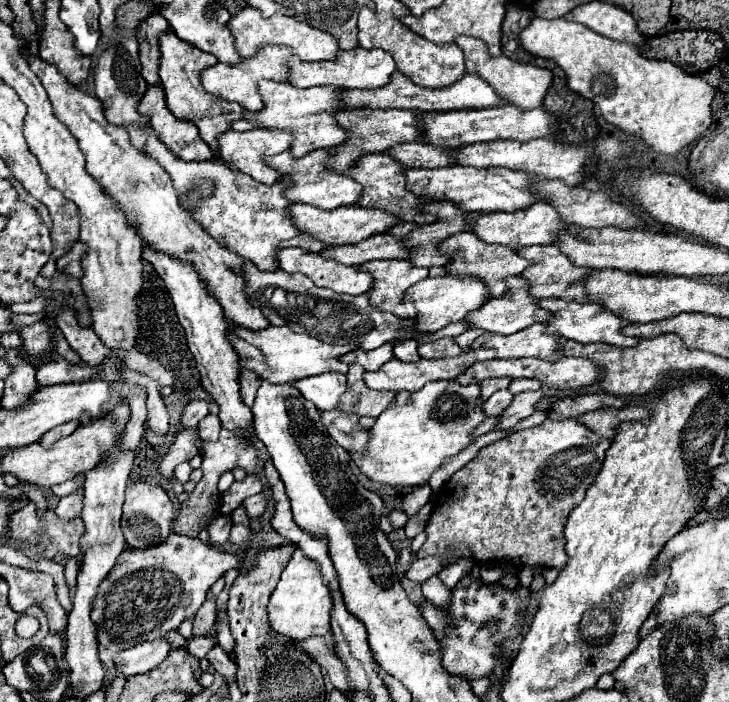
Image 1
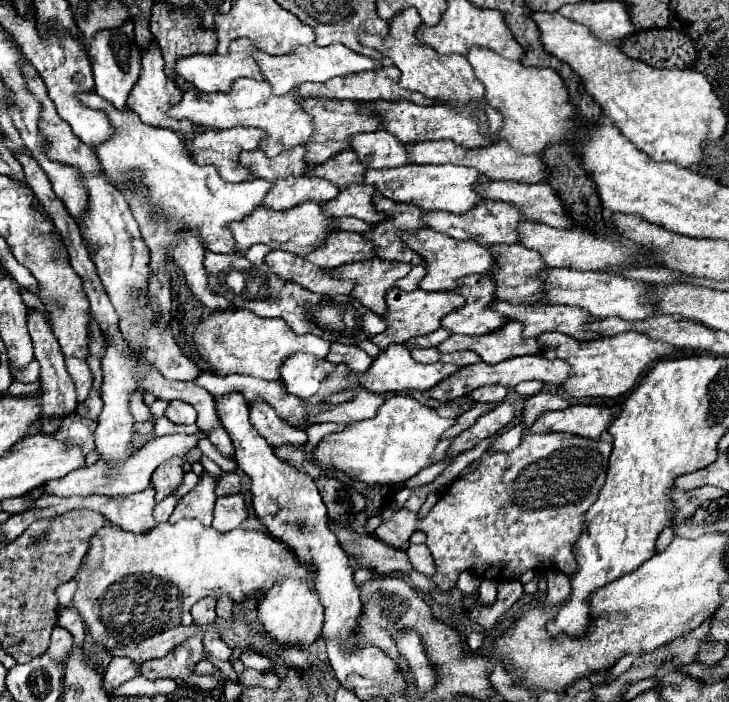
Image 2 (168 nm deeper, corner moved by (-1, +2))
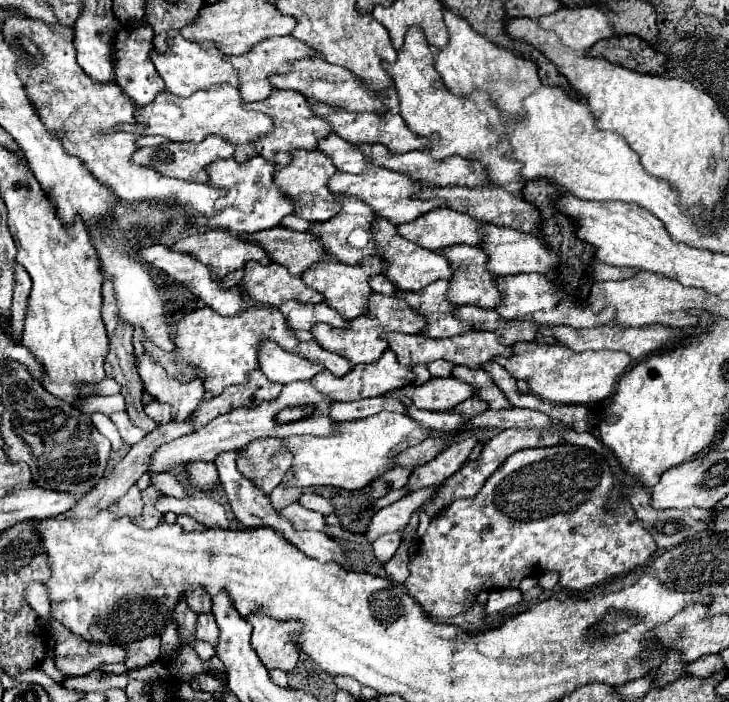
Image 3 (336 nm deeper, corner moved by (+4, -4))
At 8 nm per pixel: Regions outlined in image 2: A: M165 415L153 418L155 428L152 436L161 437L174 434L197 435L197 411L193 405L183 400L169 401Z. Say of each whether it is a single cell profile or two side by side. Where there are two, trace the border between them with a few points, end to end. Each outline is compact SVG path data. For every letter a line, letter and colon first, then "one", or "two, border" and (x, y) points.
A: two, border (164, 416), (174, 424), (194, 424)

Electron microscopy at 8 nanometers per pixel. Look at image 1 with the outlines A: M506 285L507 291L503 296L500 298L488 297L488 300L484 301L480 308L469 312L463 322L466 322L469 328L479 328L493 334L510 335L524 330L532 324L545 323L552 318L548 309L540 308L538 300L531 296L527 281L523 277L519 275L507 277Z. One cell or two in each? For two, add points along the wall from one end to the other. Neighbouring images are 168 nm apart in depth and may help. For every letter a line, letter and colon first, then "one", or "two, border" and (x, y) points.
A: one

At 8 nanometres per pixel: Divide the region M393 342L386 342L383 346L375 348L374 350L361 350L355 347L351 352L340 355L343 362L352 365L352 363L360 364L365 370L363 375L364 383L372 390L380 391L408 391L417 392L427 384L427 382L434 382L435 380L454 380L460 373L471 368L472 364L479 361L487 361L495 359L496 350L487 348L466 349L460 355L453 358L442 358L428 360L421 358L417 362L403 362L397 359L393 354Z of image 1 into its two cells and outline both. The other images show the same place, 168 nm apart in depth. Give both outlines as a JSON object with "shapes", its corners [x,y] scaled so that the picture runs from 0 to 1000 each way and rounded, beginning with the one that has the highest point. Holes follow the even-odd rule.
{"shapes":[[[[535,486],[513,499],[503,500],[487,494],[481,501],[466,506],[466,510],[479,520],[483,520],[483,517],[494,519],[501,528],[516,530],[516,527],[520,527],[523,521],[532,517],[532,513],[540,509],[539,491],[539,487]]],[[[668,496],[639,497],[631,506],[621,510],[606,510],[587,513],[578,510],[572,516],[553,516],[553,513],[539,509],[532,517],[521,523],[516,530],[503,530],[498,534],[499,546],[510,556],[521,557],[560,557],[572,558],[586,547],[597,541],[623,541],[631,531],[646,524],[647,519],[657,514],[679,511],[680,499]]]]}

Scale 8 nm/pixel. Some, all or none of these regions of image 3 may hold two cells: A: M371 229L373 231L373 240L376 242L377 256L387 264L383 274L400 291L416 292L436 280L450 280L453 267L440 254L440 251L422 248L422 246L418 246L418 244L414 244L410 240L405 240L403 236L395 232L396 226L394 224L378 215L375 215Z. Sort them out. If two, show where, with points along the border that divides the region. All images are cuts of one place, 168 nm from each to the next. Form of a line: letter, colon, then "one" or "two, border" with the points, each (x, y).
A: one

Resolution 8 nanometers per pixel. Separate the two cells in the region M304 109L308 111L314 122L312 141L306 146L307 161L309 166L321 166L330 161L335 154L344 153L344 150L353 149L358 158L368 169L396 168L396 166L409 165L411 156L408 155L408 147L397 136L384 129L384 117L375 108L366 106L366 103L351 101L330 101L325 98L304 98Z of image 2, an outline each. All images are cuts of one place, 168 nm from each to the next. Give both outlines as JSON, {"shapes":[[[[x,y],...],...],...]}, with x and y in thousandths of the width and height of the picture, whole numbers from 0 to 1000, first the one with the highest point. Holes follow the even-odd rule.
{"shapes":[[[[417,140],[417,155],[422,158],[431,174],[428,201],[420,208],[424,236],[440,236],[453,229],[460,219],[472,218],[483,212],[483,198],[488,191],[516,189],[527,185],[527,167],[514,154],[502,151],[502,147],[481,144],[453,144],[446,140]]],[[[528,184],[488,191],[483,198],[483,212],[505,241],[543,239],[564,232],[560,209]]]]}

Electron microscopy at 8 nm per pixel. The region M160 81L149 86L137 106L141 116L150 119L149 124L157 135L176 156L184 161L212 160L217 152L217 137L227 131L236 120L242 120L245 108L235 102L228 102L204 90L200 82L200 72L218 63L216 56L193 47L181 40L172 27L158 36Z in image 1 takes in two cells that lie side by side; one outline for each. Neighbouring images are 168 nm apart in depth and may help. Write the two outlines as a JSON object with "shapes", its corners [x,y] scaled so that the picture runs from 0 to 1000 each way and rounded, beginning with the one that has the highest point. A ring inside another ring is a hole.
{"shapes":[[[[230,38],[228,46],[221,46],[217,57],[219,74],[217,105],[225,124],[230,155],[241,168],[265,174],[273,182],[273,191],[280,204],[285,205],[292,218],[298,217],[298,195],[311,187],[320,174],[333,170],[336,154],[280,128],[277,117],[274,117],[274,103],[299,90],[296,80],[287,78],[287,75],[265,67],[265,63],[248,57],[239,47],[236,38]]],[[[221,115],[204,123],[188,151],[193,165],[206,170],[204,177],[241,222],[252,229],[291,228],[292,215],[274,195],[273,182],[265,174],[241,168],[230,155]]]]}

